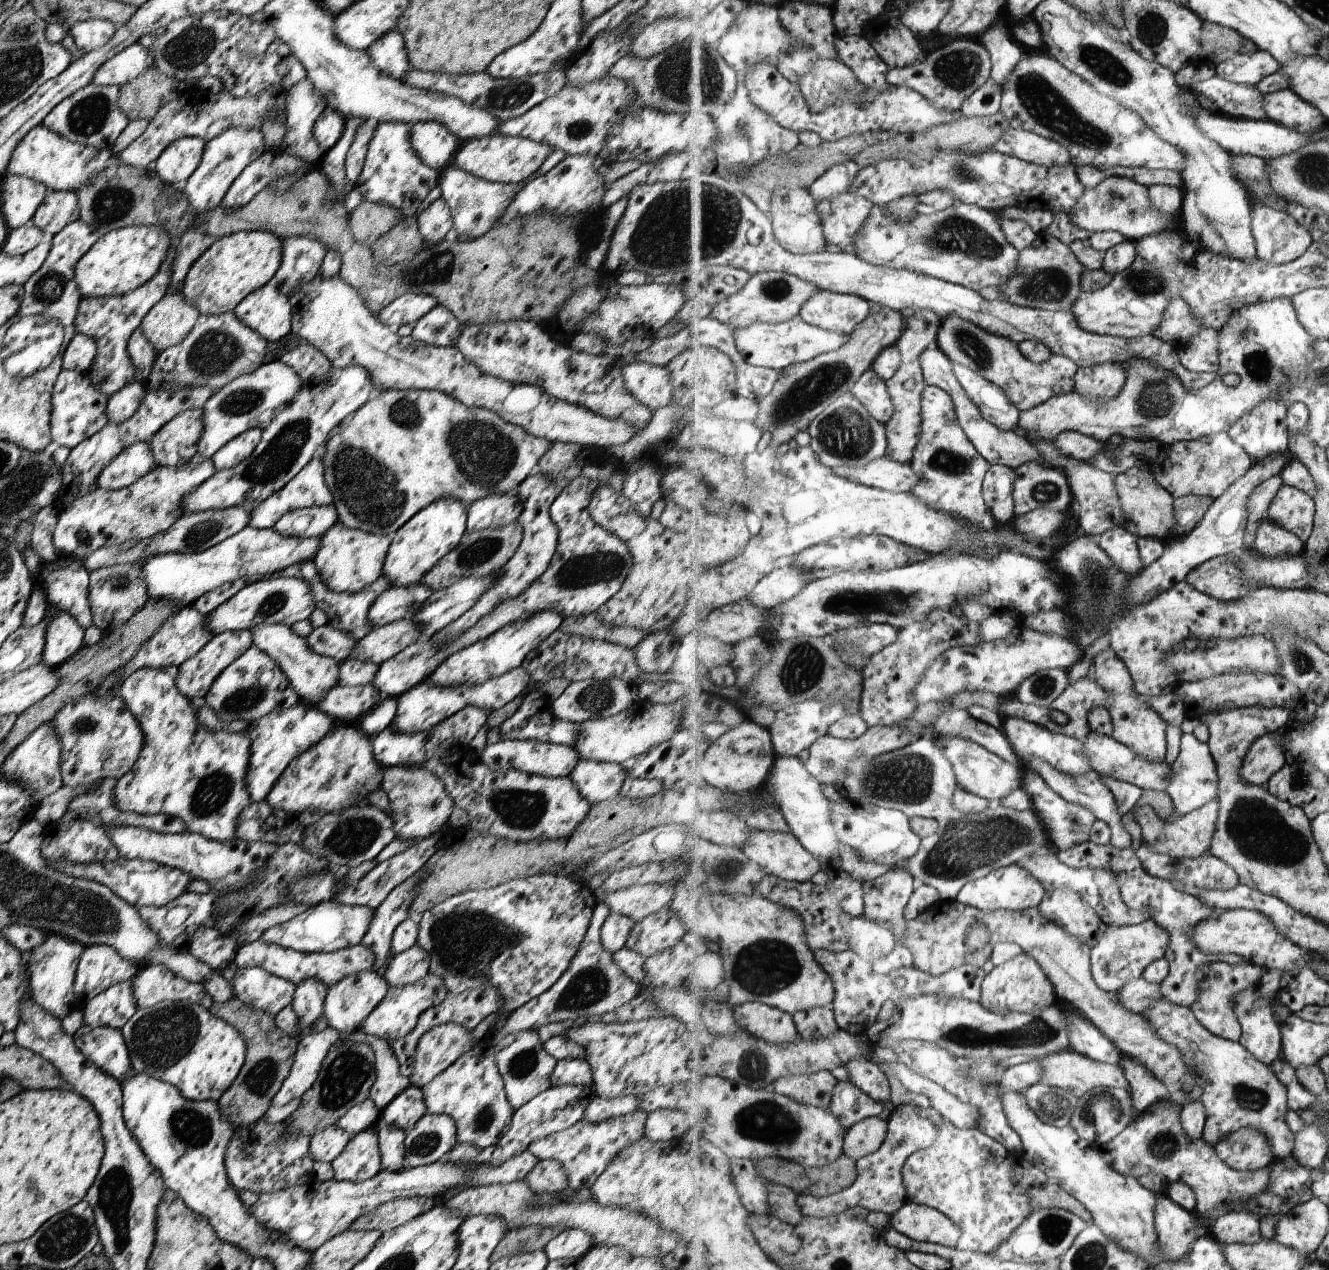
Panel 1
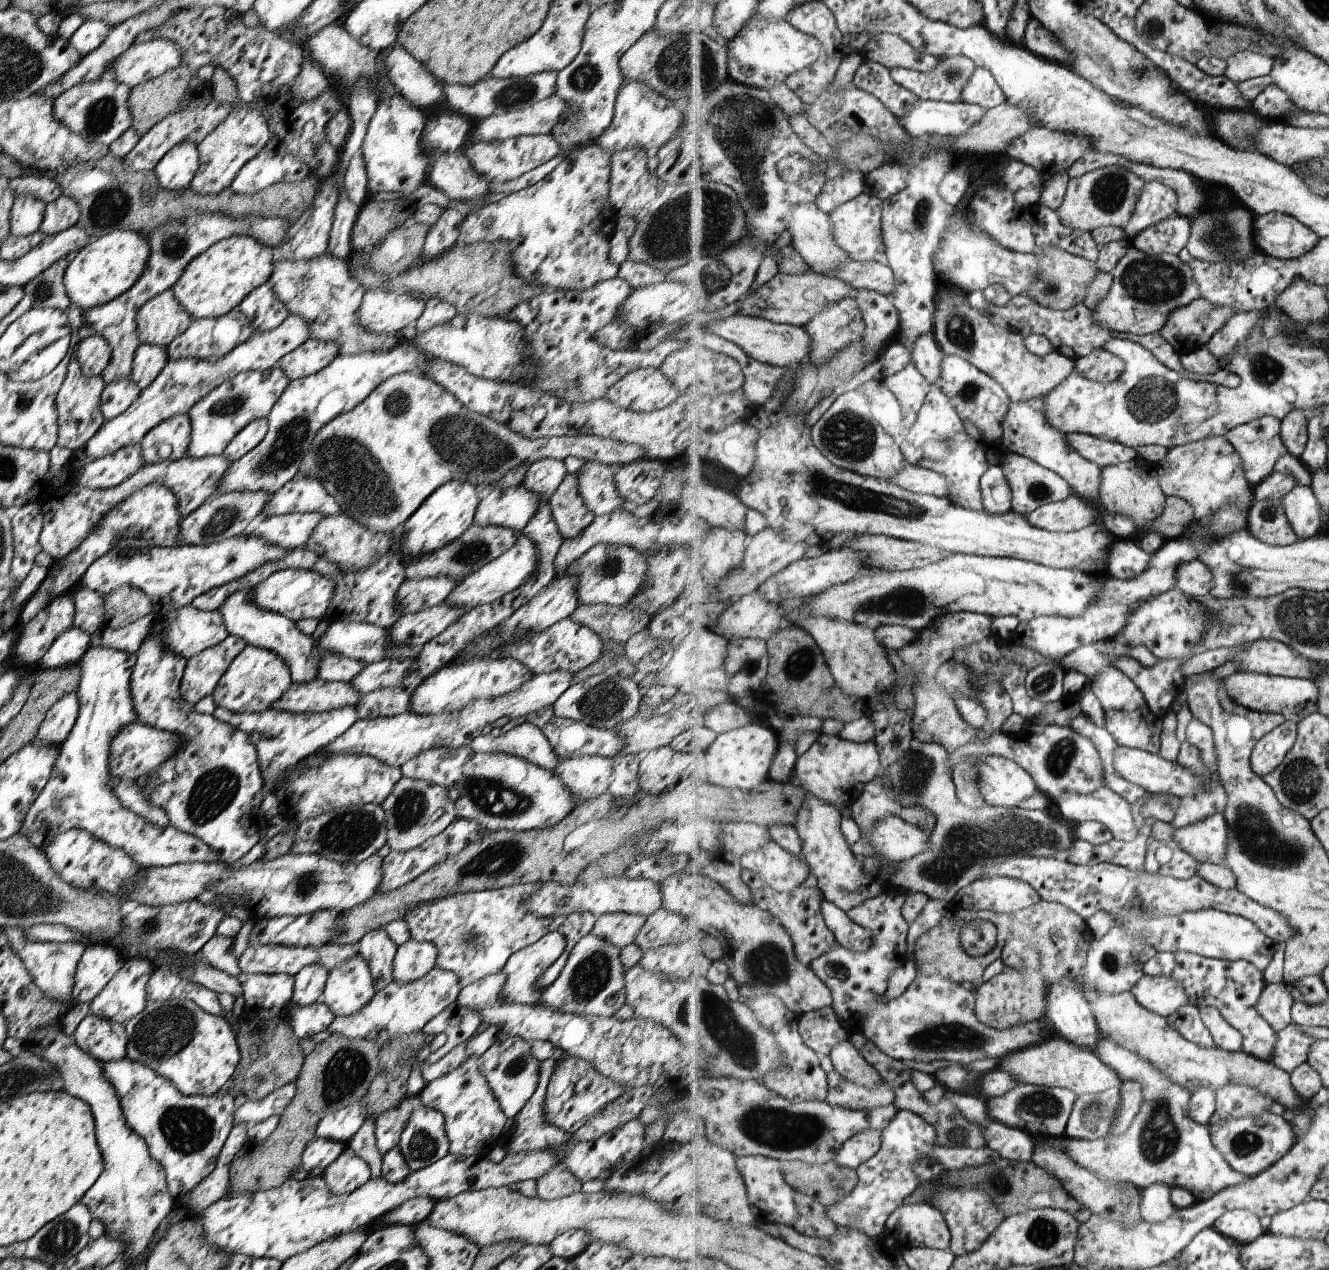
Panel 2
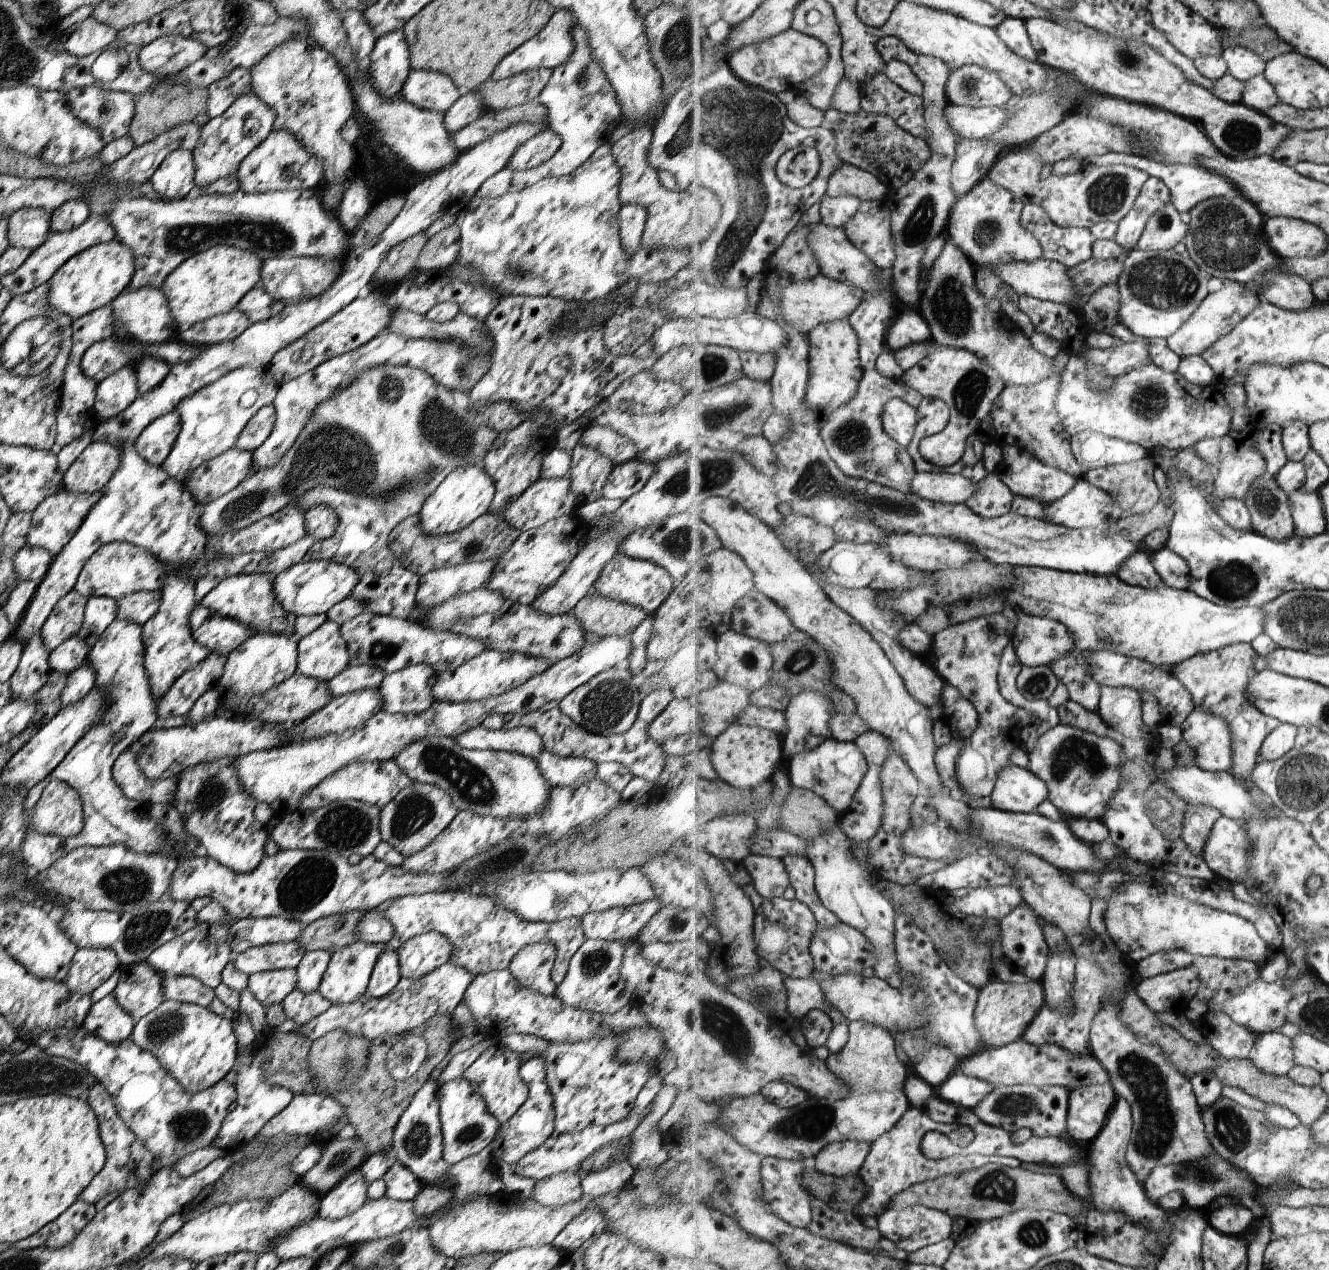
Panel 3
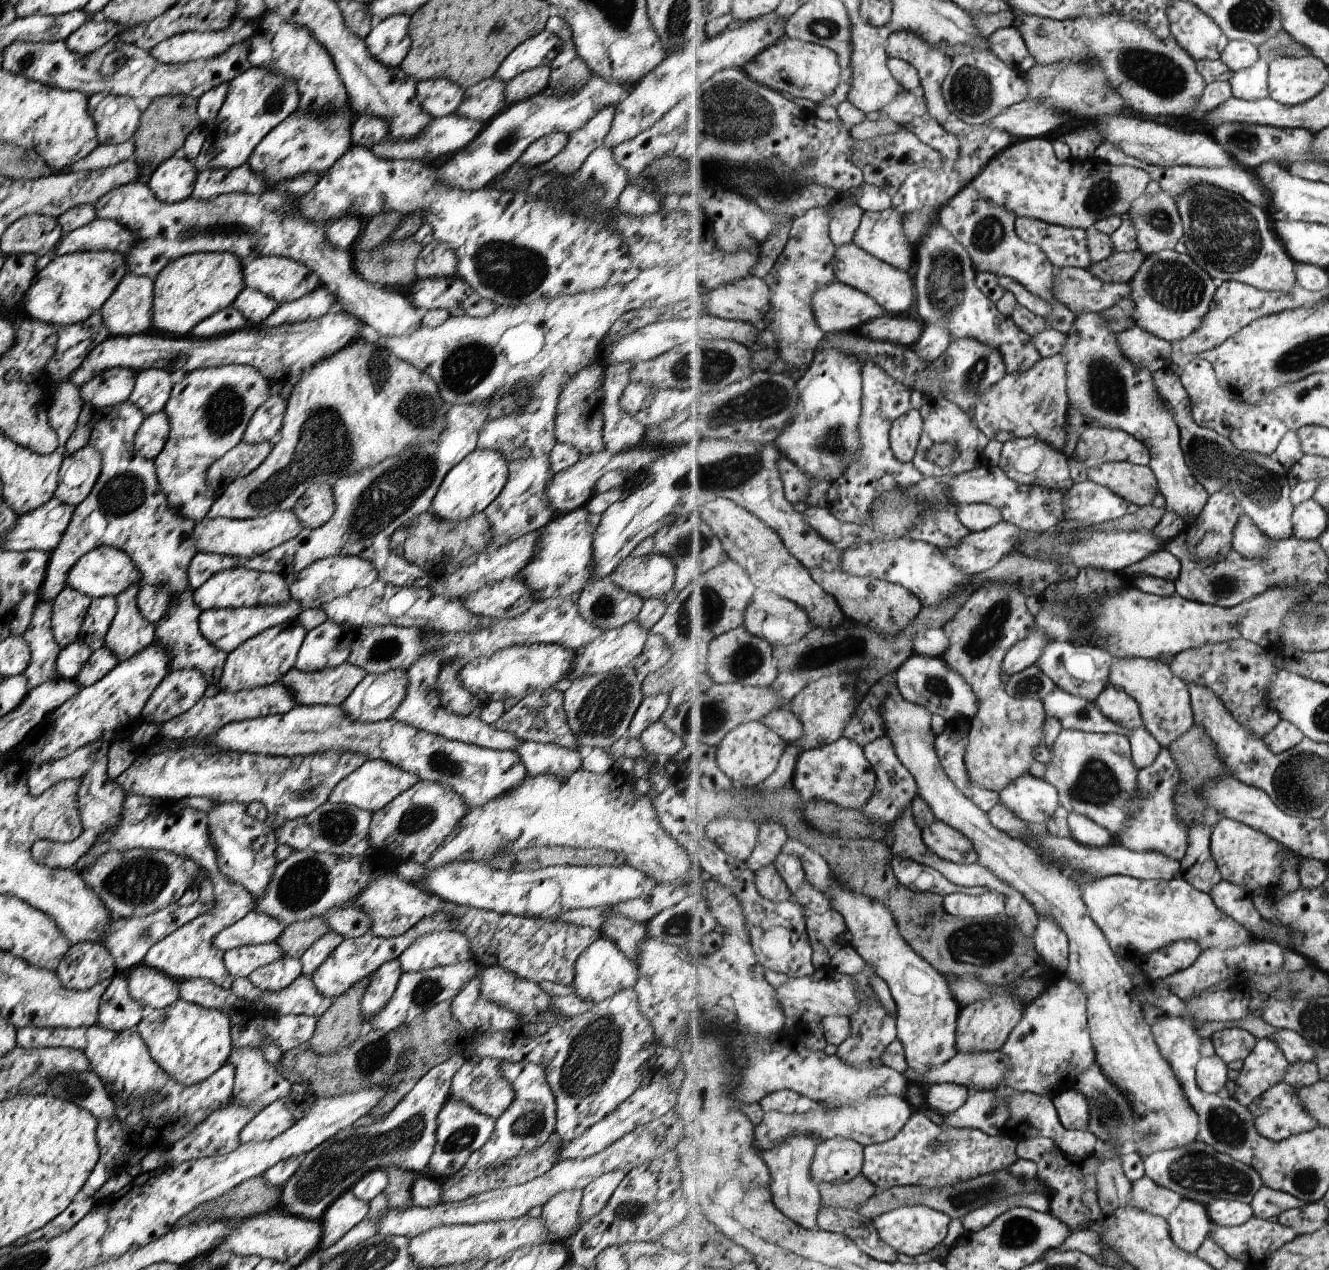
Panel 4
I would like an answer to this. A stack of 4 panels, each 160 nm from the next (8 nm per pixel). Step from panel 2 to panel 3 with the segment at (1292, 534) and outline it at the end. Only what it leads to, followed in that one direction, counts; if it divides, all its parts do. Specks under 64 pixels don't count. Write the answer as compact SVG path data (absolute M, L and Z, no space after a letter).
M1267 472L1259 477L1245 497L1252 514L1253 530L1270 539L1285 540L1294 535L1294 518L1288 495Z

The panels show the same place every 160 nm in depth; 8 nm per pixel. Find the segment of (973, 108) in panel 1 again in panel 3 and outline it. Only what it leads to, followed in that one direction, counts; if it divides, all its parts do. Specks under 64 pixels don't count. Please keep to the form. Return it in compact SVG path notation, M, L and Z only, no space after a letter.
M977 64L952 69L945 84L950 104L971 107L1005 108L1014 95L999 73Z

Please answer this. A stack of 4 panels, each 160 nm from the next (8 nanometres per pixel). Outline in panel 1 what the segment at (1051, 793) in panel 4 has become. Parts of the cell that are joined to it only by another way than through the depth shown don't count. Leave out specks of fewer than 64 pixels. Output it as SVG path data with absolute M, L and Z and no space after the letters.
M943 737L936 740L937 746L943 751L951 764L954 766L957 775L957 787L963 787L973 795L986 798L991 804L1002 800L1015 788L1022 788L1024 774L1021 768L1007 759L1001 758L998 754L992 753L979 743L969 739L958 739L957 737Z

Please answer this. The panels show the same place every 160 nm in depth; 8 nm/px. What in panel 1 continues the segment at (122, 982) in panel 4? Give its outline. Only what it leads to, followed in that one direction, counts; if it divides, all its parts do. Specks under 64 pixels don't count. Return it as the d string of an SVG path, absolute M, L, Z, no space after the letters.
M81 1024L81 1026L72 1034L75 1048L83 1053L83 1056L118 1083L123 1081L125 1076L131 1076L133 1070L130 1068L130 1060L125 1041L123 1040L120 1029L114 1029L110 1026L93 1027Z

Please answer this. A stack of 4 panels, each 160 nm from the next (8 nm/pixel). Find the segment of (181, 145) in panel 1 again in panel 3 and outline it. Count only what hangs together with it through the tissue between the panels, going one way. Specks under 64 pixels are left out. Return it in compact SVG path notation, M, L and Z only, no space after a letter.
M187 149L171 151L151 175L150 183L163 200L191 195L195 185L192 152Z

